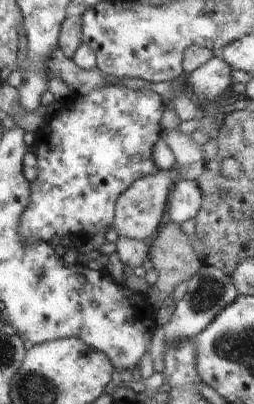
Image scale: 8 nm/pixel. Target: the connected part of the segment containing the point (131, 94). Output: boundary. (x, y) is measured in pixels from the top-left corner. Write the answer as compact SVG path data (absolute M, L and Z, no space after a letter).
M107 85L105 87L95 89L89 92L86 96L81 94L72 93L70 99L63 101L57 114L46 117L44 126L37 131L37 155L36 160L38 163L37 177L30 182L32 194L29 198L29 205L27 209L22 212L20 221L20 234L22 235L22 242L29 240L44 239L45 241L51 240L55 235L67 234L80 234L91 238L101 229L110 229L111 223L114 220L114 207L117 198L136 180L141 176L152 174L156 168L153 167L151 161L151 154L153 145L159 139L158 135L162 129L159 121L161 121L163 105L162 96L154 91L147 89L131 90L126 87L116 87L114 85Z

